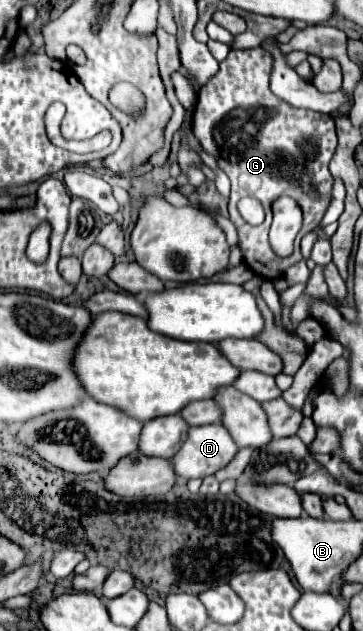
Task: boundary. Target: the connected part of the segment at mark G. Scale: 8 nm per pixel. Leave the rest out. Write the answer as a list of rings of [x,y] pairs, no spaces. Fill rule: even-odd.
[[[232,48],[228,58],[220,62],[218,74],[200,88],[192,118],[196,140],[206,154],[214,156],[218,168],[226,172],[232,182],[228,210],[230,220],[238,230],[244,262],[264,280],[280,278],[288,266],[302,258],[300,238],[318,226],[330,202],[332,174],[328,164],[338,146],[334,118],[314,110],[292,110],[286,102],[278,100],[268,88],[270,70],[272,56],[264,48]],[[244,196],[254,196],[262,202],[266,220],[260,226],[246,224],[236,210],[238,200]],[[280,196],[294,198],[304,214],[304,226],[296,238],[296,250],[288,258],[280,258],[268,244],[272,202]]]

